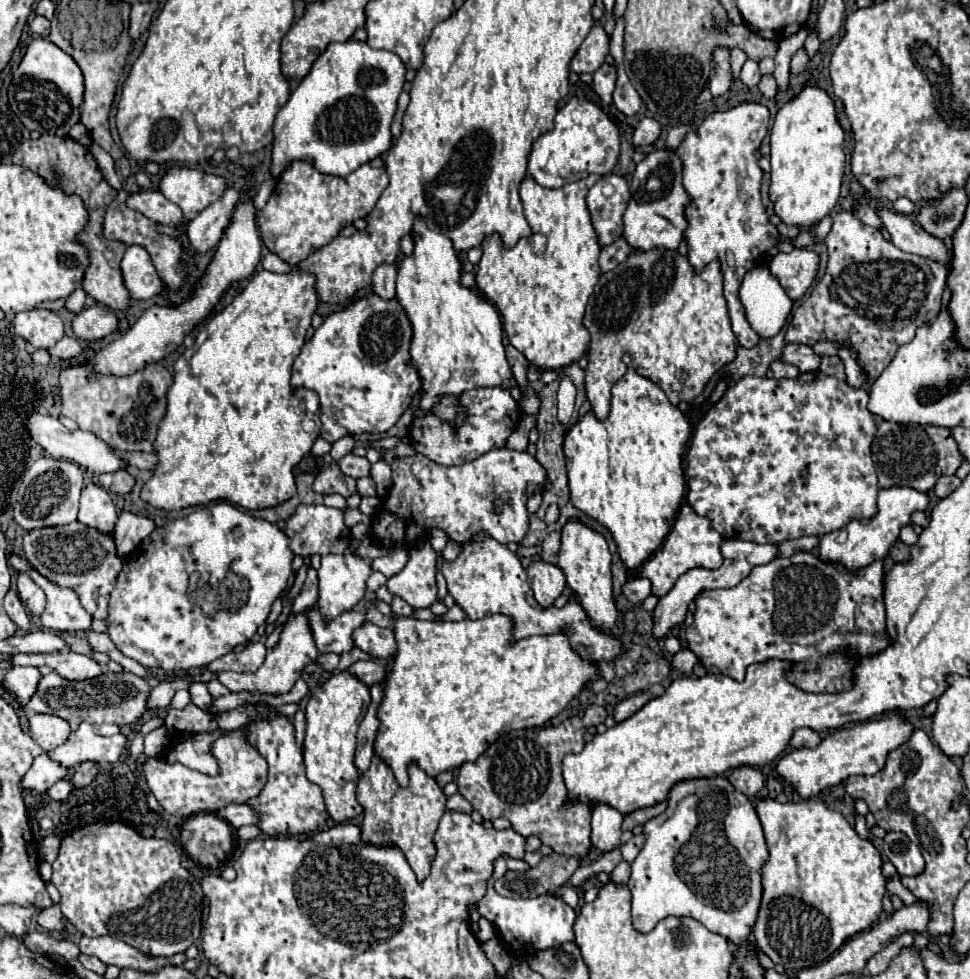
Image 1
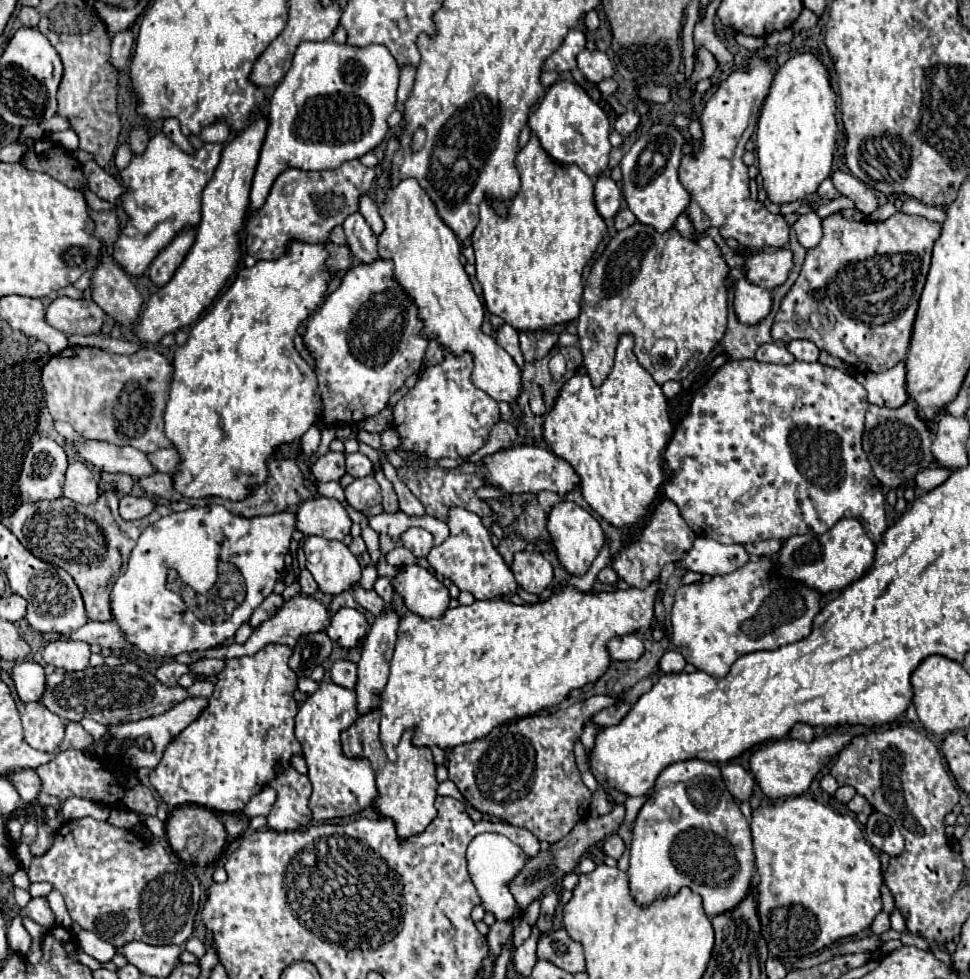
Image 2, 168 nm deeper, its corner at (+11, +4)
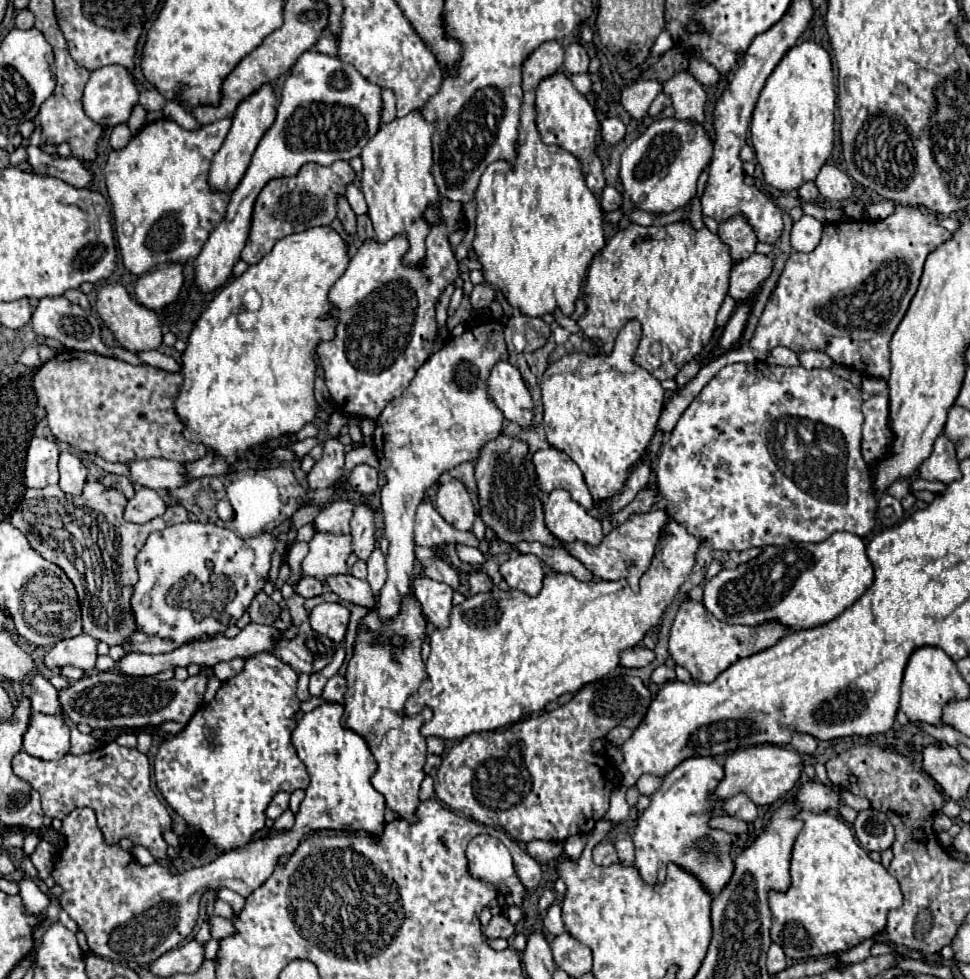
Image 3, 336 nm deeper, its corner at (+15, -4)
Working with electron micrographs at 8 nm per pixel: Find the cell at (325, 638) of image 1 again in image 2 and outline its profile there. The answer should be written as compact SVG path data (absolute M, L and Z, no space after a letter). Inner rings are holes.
M298 595L290 601L286 601L278 613L274 617L270 617L268 621L260 623L250 639L244 643L244 645L238 645L238 643L232 643L232 645L226 645L226 647L218 647L218 649L208 649L208 651L196 651L196 653L190 653L190 655L178 655L176 661L178 663L194 663L198 659L204 659L204 657L216 657L216 659L232 659L232 657L242 657L242 655L254 655L256 651L260 651L264 645L268 643L282 643L282 645L288 645L288 647L294 647L296 645L296 639L300 639L302 635L310 635L310 633L316 633L316 631L326 631L328 629L328 623L330 623L330 615L326 611L326 607L316 601L314 597L310 595Z

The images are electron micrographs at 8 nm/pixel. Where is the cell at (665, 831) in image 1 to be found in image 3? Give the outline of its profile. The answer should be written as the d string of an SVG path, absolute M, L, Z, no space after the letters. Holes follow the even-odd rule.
M690 757L668 773L662 787L650 797L652 801L640 815L632 837L636 845L636 867L646 883L662 883L670 861L694 873L712 895L720 893L730 881L734 871L730 851L736 835L708 827L710 813L716 805L714 789L722 777L722 765L714 757Z

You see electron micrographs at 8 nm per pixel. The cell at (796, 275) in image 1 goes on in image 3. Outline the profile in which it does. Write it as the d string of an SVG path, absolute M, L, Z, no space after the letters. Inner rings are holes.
M750 255L732 265L728 295L736 301L746 301L768 279L772 271L772 259L766 255Z

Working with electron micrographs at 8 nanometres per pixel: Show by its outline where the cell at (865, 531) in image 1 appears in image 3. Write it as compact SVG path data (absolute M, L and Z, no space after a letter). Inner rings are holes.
M846 531L830 535L822 543L788 543L782 547L764 547L756 559L738 565L736 569L722 569L704 585L704 607L722 623L756 627L776 621L790 631L818 627L832 621L840 611L850 607L874 581L872 563L866 555L862 539L848 539Z

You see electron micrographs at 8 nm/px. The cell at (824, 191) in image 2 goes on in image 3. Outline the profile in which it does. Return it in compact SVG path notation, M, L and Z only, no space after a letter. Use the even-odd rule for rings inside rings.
M808 181L808 183L802 183L802 185L798 187L798 195L800 195L802 201L816 201L820 193L818 193L816 185L814 185L812 181Z

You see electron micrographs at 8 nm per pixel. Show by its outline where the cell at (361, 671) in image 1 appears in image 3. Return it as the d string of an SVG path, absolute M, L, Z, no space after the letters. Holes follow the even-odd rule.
M334 675L326 683L326 687L322 691L322 699L328 703L342 703L344 693L346 693L346 679L342 675Z

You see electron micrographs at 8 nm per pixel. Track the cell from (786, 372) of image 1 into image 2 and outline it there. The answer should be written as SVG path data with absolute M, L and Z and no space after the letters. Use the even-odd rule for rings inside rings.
M766 343L758 347L756 359L762 363L792 363L794 355L782 343Z

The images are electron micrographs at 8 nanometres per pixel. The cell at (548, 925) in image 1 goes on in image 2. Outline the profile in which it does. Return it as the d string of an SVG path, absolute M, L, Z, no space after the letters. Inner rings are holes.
M482 833L478 837L472 839L472 843L468 845L468 871L470 877L478 889L478 895L482 899L482 907L486 913L492 913L496 917L496 921L512 921L518 915L524 913L524 909L516 903L516 899L512 897L512 893L508 891L508 881L514 879L514 875L524 867L526 863L526 855L524 851L512 843L508 837L498 835L498 833Z

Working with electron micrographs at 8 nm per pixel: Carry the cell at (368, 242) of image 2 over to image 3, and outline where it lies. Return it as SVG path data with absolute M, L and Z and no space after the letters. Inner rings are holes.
M344 195L336 197L336 211L338 211L338 219L342 221L344 229L348 233L356 233L356 213L352 211L352 207L348 205L348 199Z

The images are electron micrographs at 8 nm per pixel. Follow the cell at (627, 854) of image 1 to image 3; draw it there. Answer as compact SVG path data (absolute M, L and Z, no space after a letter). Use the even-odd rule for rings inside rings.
M610 841L598 843L598 845L594 847L594 851L592 851L592 857L594 857L594 863L596 863L596 865L612 865L612 863L618 861L614 843L610 843Z

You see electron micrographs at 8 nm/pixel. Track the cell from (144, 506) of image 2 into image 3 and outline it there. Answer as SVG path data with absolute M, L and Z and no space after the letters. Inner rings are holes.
M142 487L136 491L136 495L128 501L126 511L124 511L124 519L132 521L132 523L148 523L154 517L162 515L166 511L166 503L160 497L158 491Z

